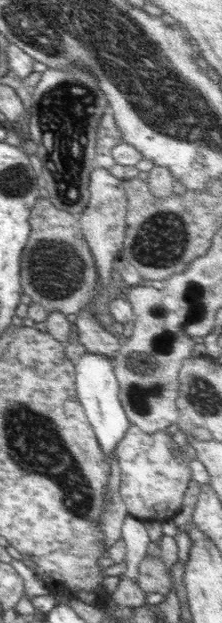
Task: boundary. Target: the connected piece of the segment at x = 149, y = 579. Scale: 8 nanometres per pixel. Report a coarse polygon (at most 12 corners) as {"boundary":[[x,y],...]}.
{"boundary":[[145,556],[137,586],[167,596],[174,579],[161,558]]}

